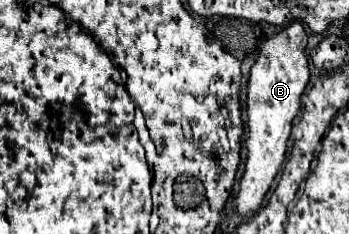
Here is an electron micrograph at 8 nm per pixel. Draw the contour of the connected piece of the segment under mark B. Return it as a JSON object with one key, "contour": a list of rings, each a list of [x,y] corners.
{"contour":[[[291,22],[283,32],[269,38],[259,48],[259,58],[251,68],[247,86],[247,164],[241,180],[241,190],[235,200],[241,216],[251,216],[261,208],[263,196],[267,194],[275,174],[279,172],[287,140],[291,136],[293,118],[301,110],[301,94],[309,82],[309,60],[307,60],[307,34],[301,22]]]}

